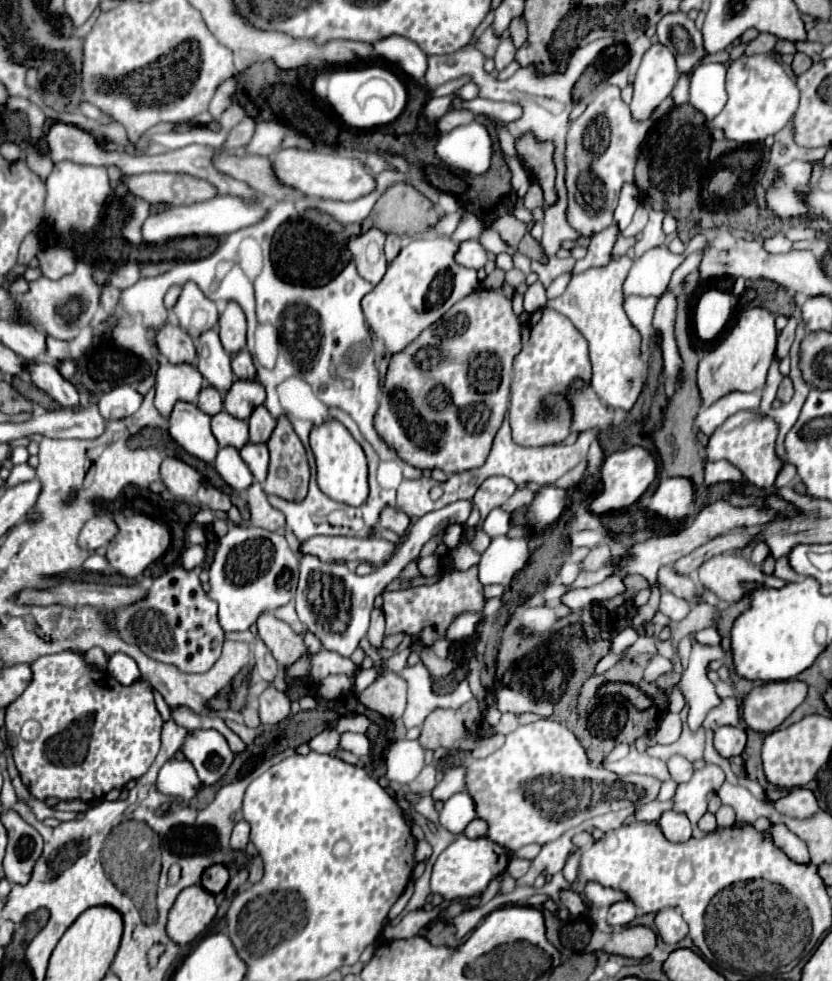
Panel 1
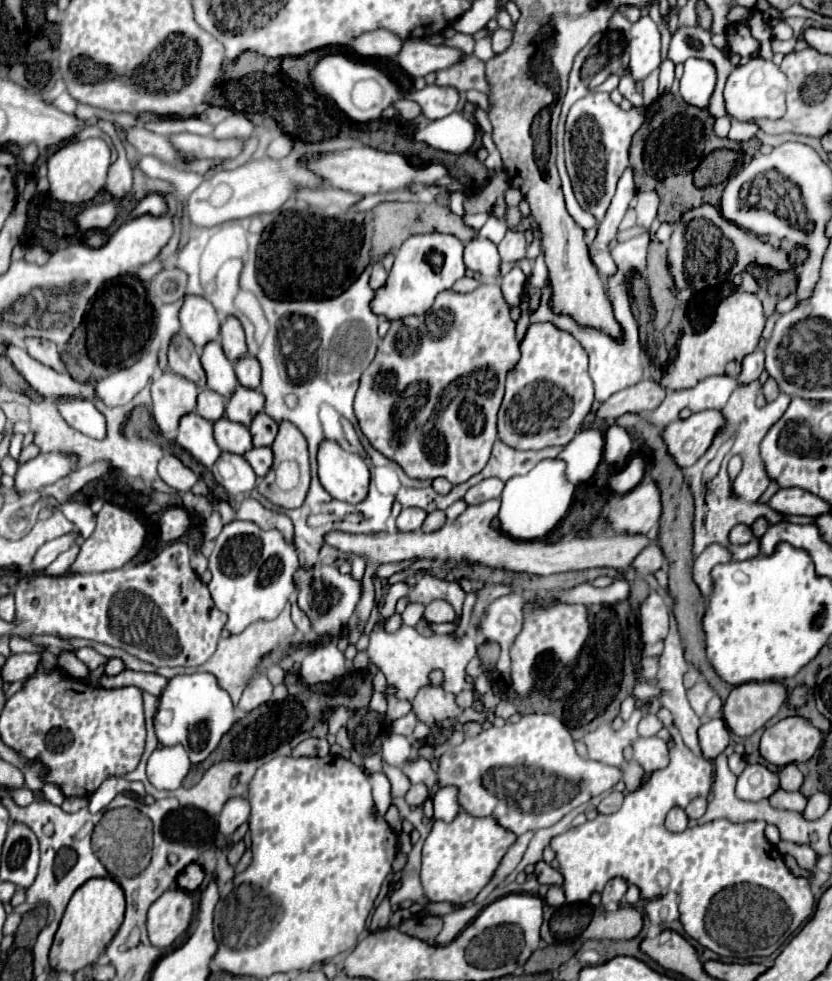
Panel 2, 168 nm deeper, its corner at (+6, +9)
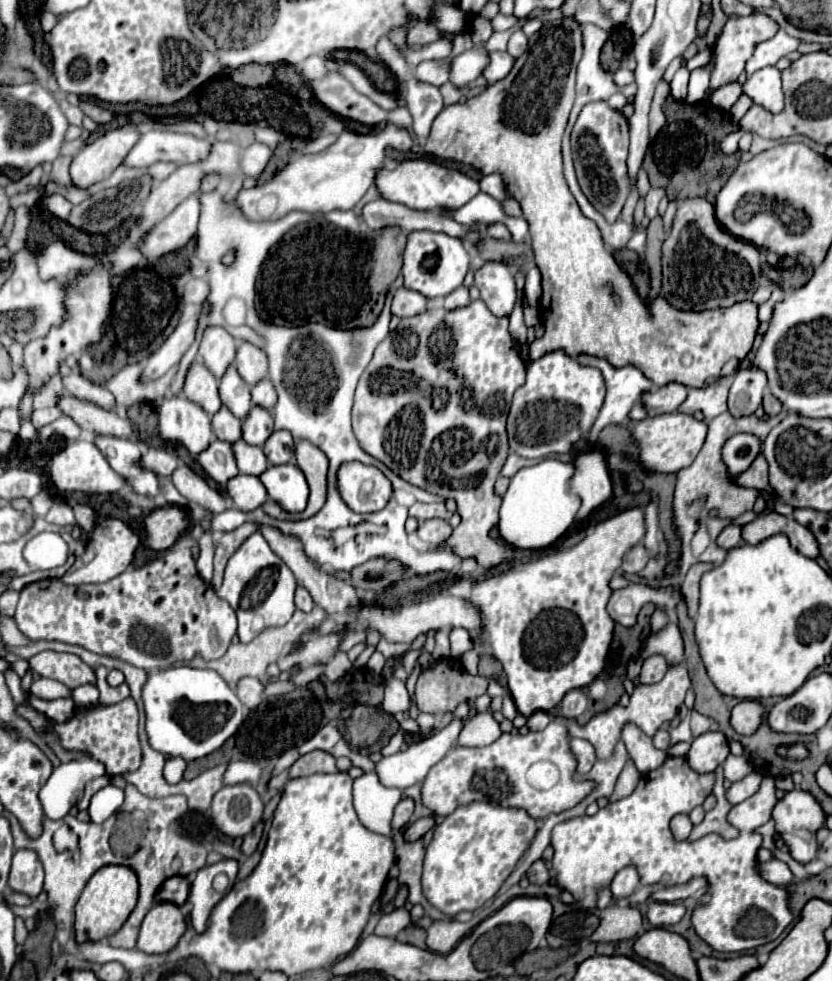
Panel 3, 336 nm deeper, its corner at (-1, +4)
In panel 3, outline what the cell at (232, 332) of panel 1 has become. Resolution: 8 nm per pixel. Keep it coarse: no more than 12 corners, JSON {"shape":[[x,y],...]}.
{"shape":[[242,341],[236,369],[246,383],[258,383],[268,371],[266,353]]}

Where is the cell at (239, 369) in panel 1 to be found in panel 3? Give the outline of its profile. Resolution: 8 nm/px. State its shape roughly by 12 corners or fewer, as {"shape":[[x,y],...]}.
{"shape":[[268,379],[252,387],[252,403],[274,407],[276,389]]}

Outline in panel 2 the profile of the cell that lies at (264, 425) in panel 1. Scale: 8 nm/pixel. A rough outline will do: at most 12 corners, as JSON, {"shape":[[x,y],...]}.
{"shape":[[259,412],[251,428],[253,446],[271,446],[279,426]]}

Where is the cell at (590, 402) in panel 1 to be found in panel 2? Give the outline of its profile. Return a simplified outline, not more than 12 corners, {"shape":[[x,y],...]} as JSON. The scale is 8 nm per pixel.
{"shape":[[645,378],[617,392],[593,412],[615,420],[627,412],[647,414],[667,392]]}

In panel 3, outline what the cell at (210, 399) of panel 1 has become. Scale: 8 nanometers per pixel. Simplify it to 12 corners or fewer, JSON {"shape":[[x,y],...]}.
{"shape":[[222,409],[212,417],[214,435],[234,443],[240,439],[242,421]]}

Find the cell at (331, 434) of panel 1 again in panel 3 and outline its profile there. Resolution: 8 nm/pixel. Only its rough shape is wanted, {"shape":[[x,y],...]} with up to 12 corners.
{"shape":[[338,467],[338,493],[352,511],[388,503],[392,485],[376,467]]}

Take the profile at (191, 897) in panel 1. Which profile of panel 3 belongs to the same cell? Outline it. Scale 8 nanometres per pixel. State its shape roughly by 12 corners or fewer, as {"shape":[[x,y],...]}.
{"shape":[[160,901],[144,917],[136,947],[170,953],[186,931],[178,905]]}

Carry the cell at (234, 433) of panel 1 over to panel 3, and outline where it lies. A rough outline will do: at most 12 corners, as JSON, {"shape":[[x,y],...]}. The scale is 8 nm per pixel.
{"shape":[[232,445],[240,473],[258,477],[268,467],[262,447]]}

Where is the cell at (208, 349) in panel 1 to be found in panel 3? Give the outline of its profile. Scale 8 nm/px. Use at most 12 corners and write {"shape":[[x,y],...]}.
{"shape":[[234,365],[218,385],[220,399],[238,419],[252,409],[250,389]]}

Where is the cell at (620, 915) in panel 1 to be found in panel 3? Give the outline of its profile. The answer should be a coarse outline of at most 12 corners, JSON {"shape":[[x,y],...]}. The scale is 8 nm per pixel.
{"shape":[[634,867],[616,873],[610,891],[616,901],[630,897],[640,879]]}

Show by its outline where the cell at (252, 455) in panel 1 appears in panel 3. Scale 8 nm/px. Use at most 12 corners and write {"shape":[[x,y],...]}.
{"shape":[[294,463],[268,467],[260,481],[286,511],[306,507],[308,485]]}

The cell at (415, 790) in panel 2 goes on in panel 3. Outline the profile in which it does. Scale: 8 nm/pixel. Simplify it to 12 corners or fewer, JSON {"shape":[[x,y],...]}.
{"shape":[[414,799],[396,805],[392,829],[404,829],[414,813]]}

